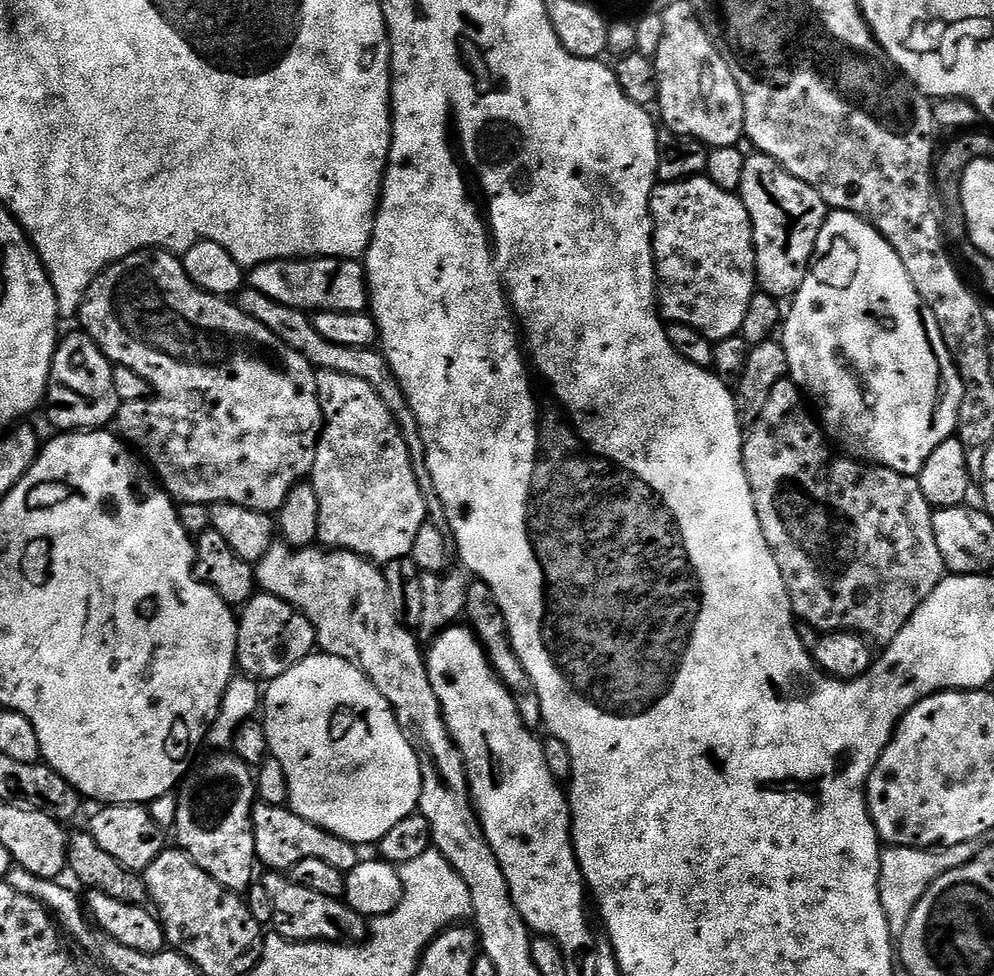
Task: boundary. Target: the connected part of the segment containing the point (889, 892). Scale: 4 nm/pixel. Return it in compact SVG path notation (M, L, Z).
M977 841L962 842L949 848L893 848L885 847L880 853L880 897L882 910L886 910L886 922L890 926L893 937L899 938L906 930L906 922L910 922L910 914L914 914L914 906L926 894L926 890L938 877L954 870L958 866L966 866L976 856Z

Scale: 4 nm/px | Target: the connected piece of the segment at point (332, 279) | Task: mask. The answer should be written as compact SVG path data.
M318 256L298 260L275 260L251 269L246 276L247 287L266 294L282 306L290 306L299 312L341 312L354 314L369 307L368 275L359 259L338 260L334 256Z

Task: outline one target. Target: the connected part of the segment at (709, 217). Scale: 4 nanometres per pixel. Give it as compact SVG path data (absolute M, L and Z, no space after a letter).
M707 175L689 176L687 180L673 180L657 183L652 189L652 257L656 259L656 291L658 293L658 312L665 321L674 324L685 324L698 330L707 340L725 340L739 333L742 318L746 318L746 310L750 307L750 298L758 290L756 283L756 251L752 237L750 214L746 214L746 206L736 192L722 190L722 186L714 186Z

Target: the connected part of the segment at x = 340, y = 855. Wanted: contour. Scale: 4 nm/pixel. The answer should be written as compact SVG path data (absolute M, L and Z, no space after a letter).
M257 803L252 810L252 829L256 859L265 869L273 872L284 874L306 858L322 858L322 862L334 866L334 870L346 874L354 870L354 866L358 866L362 859L361 853L356 853L359 852L357 845L314 826L314 822L306 822L306 818L302 818L288 806L279 808Z

